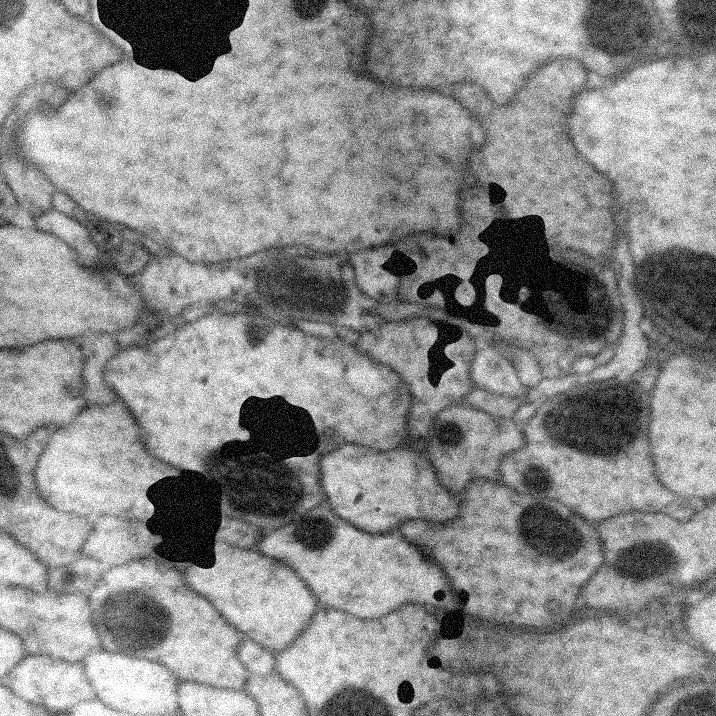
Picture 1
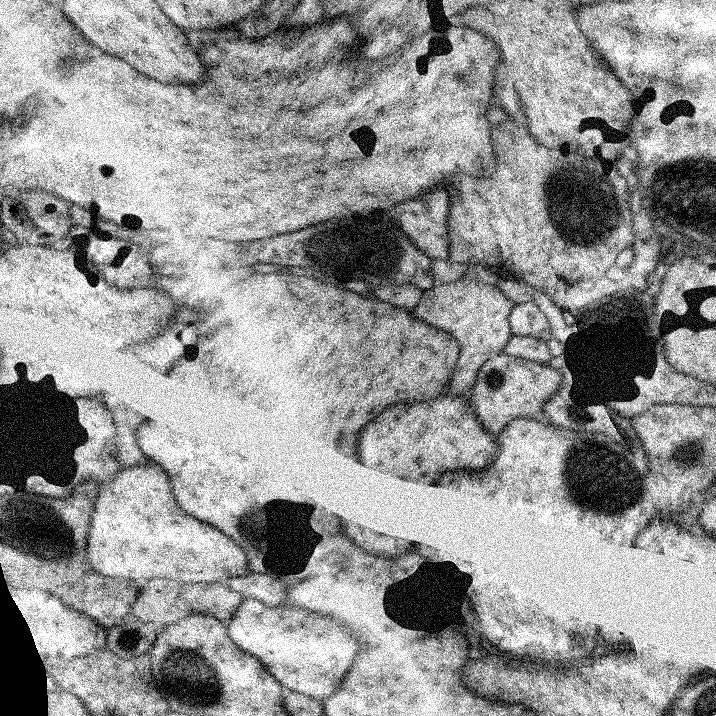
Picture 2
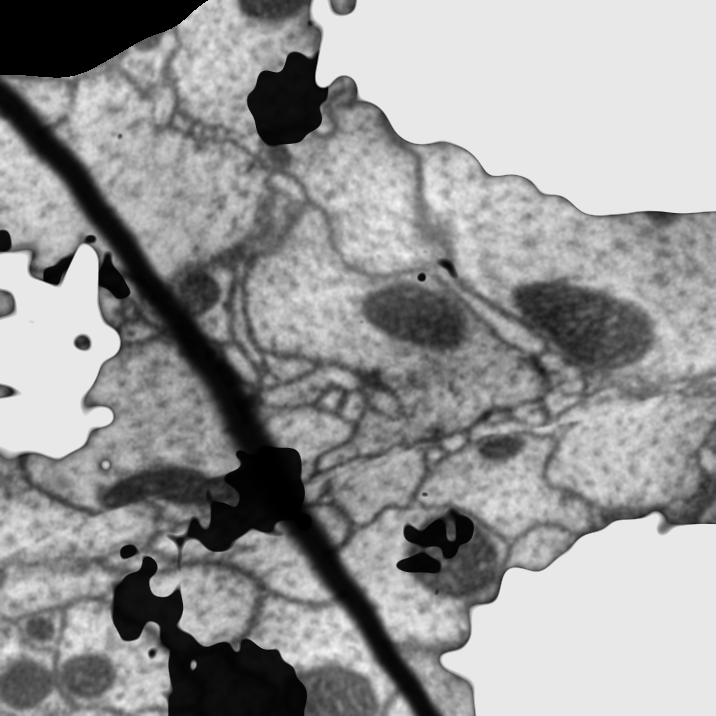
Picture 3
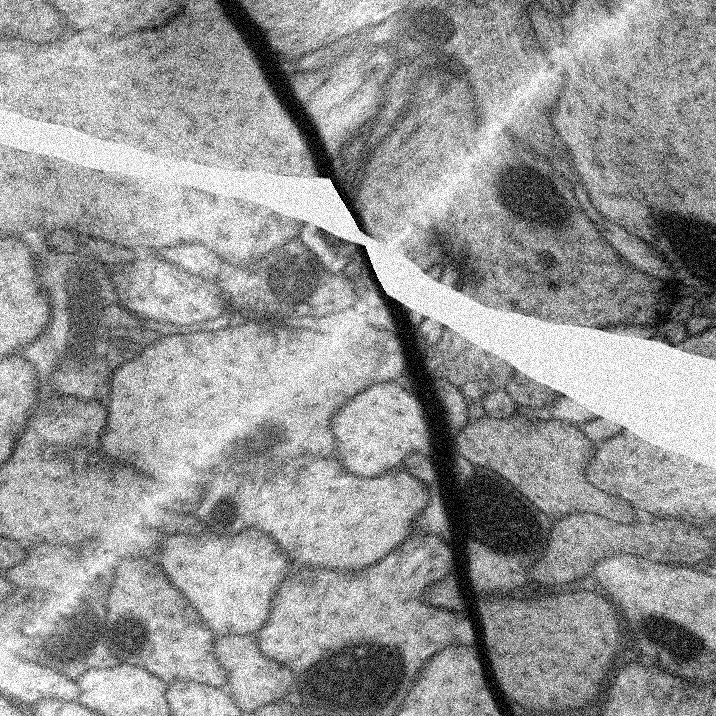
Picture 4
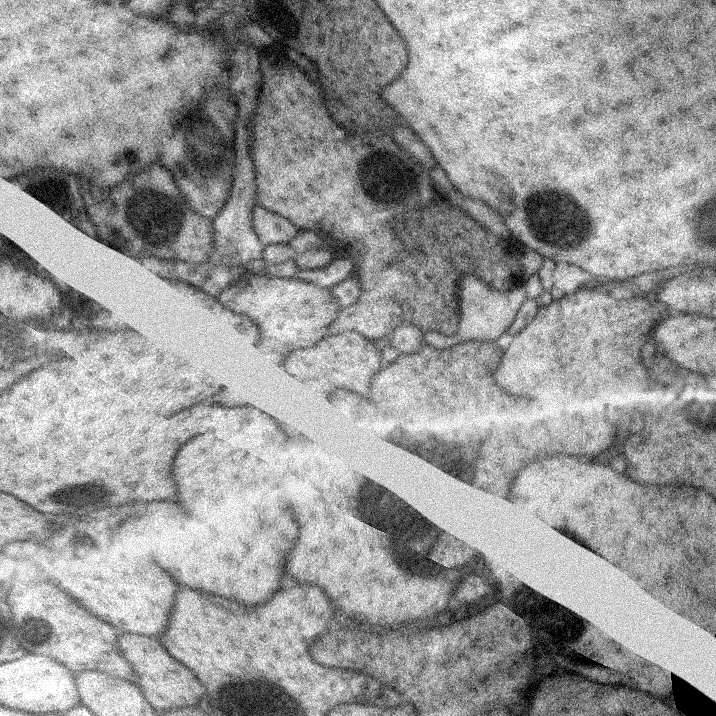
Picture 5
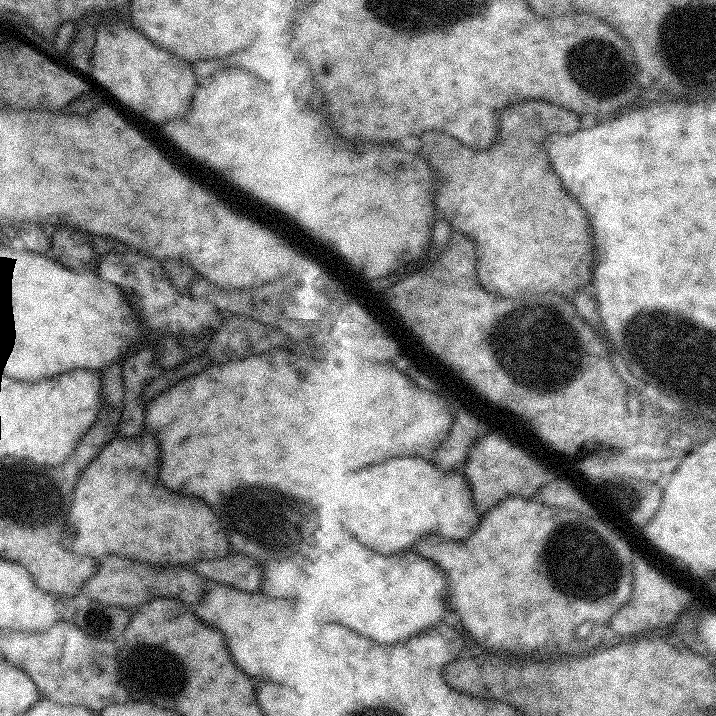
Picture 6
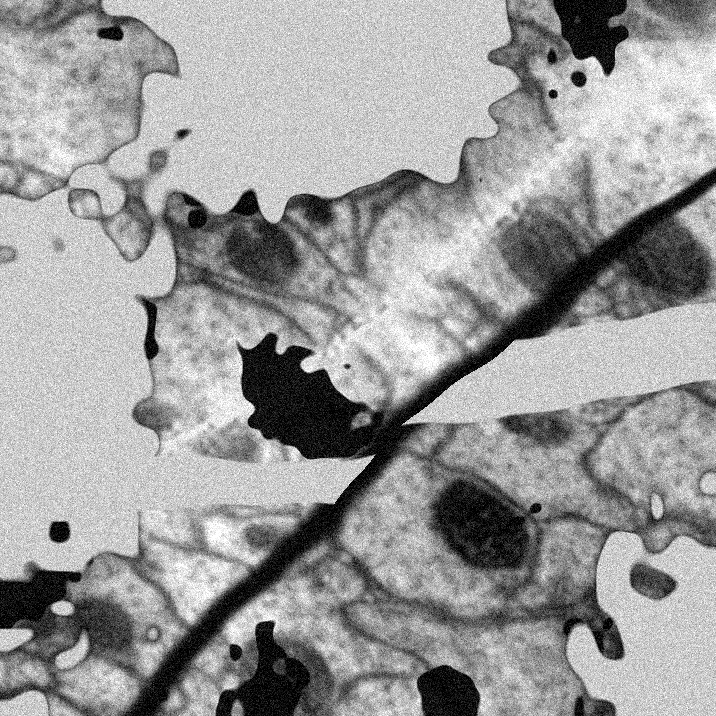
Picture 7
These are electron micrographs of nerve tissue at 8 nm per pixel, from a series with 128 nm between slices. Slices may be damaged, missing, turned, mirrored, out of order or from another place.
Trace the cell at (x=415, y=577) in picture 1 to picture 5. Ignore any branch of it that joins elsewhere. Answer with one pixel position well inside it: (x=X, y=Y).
(x=205, y=547)

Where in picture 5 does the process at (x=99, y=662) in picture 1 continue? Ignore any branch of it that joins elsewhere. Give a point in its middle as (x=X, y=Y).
(x=35, y=683)

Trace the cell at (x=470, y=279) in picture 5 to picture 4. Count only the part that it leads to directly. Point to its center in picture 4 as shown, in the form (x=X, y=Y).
(x=574, y=408)

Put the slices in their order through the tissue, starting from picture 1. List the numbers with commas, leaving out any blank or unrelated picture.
1, 2, 6, 7, 3, 4, 5

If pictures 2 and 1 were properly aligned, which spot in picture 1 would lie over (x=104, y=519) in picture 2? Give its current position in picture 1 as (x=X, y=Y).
(x=49, y=454)

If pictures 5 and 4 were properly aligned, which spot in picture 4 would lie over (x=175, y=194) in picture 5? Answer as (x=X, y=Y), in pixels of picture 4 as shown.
(x=306, y=260)

